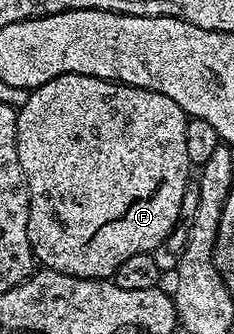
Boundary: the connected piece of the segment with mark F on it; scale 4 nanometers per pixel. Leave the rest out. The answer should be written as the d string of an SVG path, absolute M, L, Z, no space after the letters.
M60 75L43 85L32 88L27 105L17 108L17 152L19 165L25 174L29 190L29 212L27 213L27 241L31 241L34 260L42 268L74 275L80 279L108 279L127 261L127 257L150 254L181 219L181 206L185 190L191 185L191 164L187 157L187 125L185 111L163 97L163 93L118 83L115 79L100 79L94 75Z

